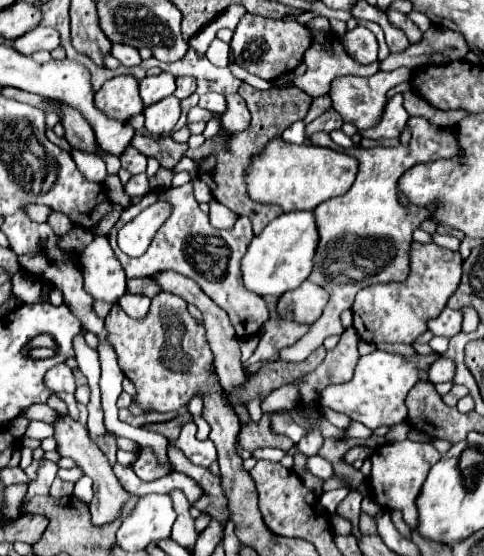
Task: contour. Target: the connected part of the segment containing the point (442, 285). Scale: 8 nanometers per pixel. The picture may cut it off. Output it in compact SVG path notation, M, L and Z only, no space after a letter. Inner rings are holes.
M410 243L410 275L404 283L370 285L362 289L352 305L354 329L368 343L412 343L426 331L426 321L438 317L448 297L456 291L462 275L462 257L436 243Z

